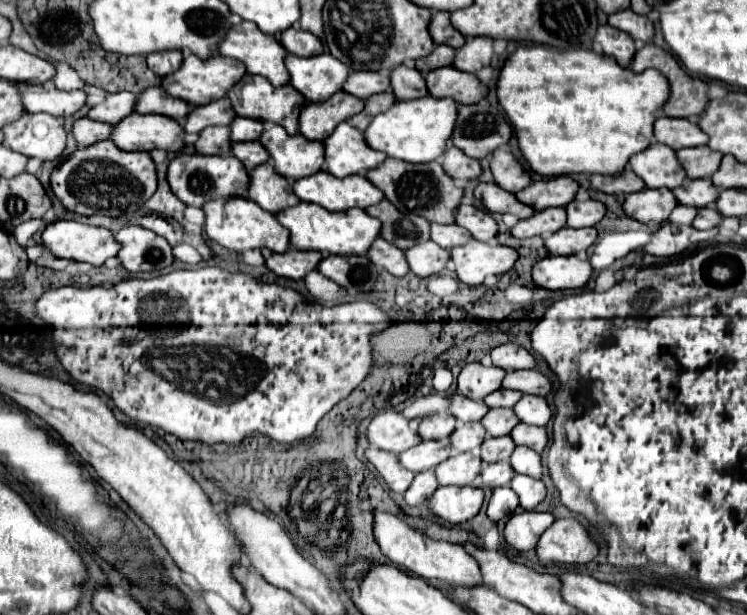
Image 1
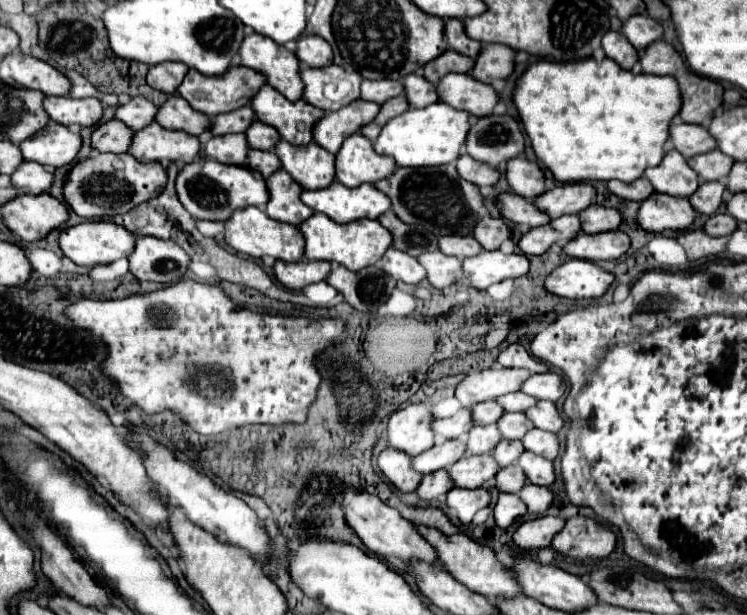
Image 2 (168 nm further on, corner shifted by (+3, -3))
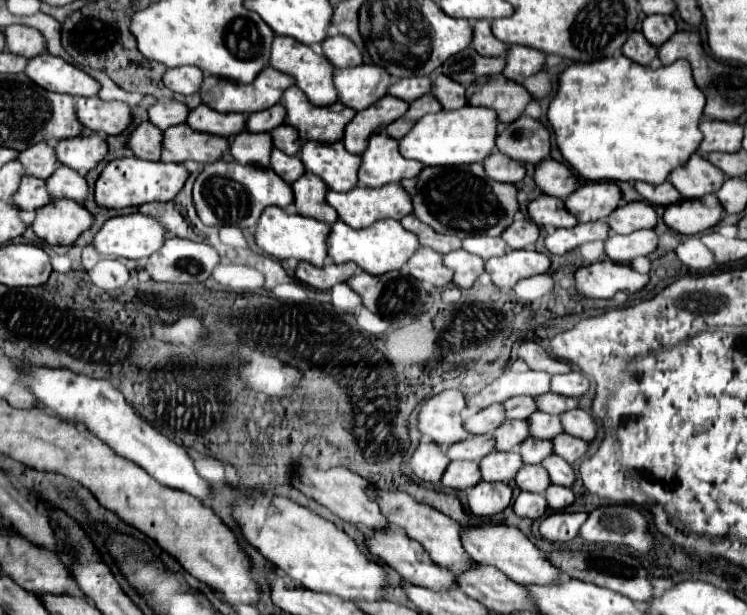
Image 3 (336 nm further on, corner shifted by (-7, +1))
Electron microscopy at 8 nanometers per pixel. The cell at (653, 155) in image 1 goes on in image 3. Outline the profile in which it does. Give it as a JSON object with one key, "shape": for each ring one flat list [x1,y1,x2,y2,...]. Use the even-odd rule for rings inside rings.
{"shape":[[694,152,686,164,674,168,670,172,670,182,682,194,682,198,700,198,704,194,712,194,724,182,724,172,712,166,706,158]]}

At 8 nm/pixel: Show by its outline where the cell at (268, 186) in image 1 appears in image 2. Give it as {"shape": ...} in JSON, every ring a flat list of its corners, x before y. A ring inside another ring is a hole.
{"shape":[[284,170,272,174,266,180,266,184,270,190,270,202,266,204,266,214,270,218,298,226,302,224,302,220,308,220,314,214,300,200,302,186,294,184,294,180,290,180,290,174,286,174]]}

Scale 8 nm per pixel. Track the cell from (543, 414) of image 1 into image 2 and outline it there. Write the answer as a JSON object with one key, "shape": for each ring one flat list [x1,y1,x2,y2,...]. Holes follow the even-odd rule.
{"shape":[[538,402,534,408,526,412,526,416,534,422,536,428,546,432,560,432,560,428,564,426,564,420,556,410,554,402]]}

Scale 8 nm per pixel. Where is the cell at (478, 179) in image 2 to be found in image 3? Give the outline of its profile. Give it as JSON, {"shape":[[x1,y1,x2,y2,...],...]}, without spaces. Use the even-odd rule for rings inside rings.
{"shape":[[494,150,490,156,486,156,484,170,486,170,488,178,492,178,496,182,510,182,510,184,520,182,526,174,524,164,500,154,498,150]]}

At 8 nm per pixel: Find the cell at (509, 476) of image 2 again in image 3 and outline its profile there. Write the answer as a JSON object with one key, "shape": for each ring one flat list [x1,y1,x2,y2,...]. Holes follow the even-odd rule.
{"shape":[[522,464,522,468,514,476,514,482,520,490,538,492,538,494,542,494,544,488,548,488,550,484,548,472,544,472,540,464]]}

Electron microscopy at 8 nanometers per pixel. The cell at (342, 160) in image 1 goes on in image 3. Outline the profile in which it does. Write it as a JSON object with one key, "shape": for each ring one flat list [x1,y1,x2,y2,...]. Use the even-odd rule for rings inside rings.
{"shape":[[386,132,374,134,360,158,362,164,358,170,358,182,370,188,400,182,402,178,414,178,422,168,420,162,402,158,398,152,398,142]]}

